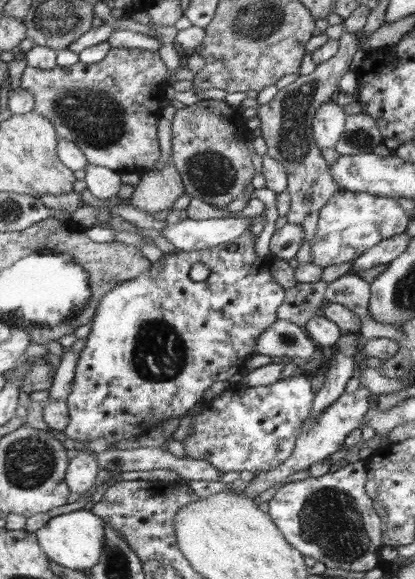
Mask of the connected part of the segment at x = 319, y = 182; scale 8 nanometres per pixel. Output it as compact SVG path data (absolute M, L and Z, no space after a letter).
M342 33L339 49L334 57L324 63L318 63L312 73L299 75L288 86L278 90L278 94L266 105L258 107L258 119L261 121L261 137L267 145L267 154L279 161L287 171L287 190L290 194L290 209L286 214L287 223L299 225L304 230L306 242L312 241L317 232L317 221L322 207L339 191L339 183L331 174L329 164L324 160L319 145L313 138L312 120L318 108L332 100L339 90L340 79L350 71L352 57L359 51L361 37L359 33Z

